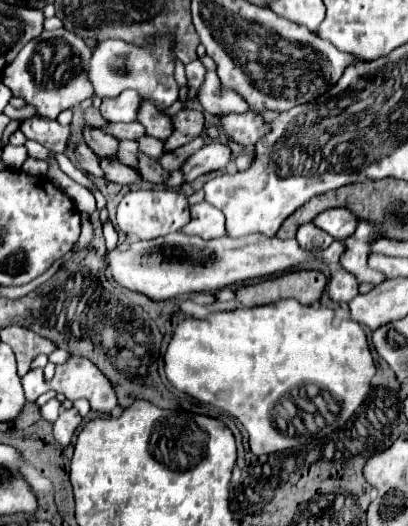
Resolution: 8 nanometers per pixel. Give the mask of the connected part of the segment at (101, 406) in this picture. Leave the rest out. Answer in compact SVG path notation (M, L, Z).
M72 356L66 364L56 366L56 374L54 374L54 378L52 378L50 382L47 382L44 379L42 368L34 369L33 381L35 381L35 392L34 388L32 388L32 372L28 372L28 374L22 378L22 386L24 386L24 392L26 392L26 400L28 400L28 402L34 402L38 396L47 392L48 388L52 388L52 390L56 390L56 392L64 394L64 396L66 396L66 398L70 398L70 400L78 400L78 398L86 398L86 400L90 400L92 410L98 410L98 412L106 412L106 414L108 414L110 410L114 410L114 408L118 406L116 392L114 392L114 388L112 388L112 384L110 384L110 380L108 380L108 378L100 372L100 368L98 368L94 362L90 362L88 358L82 358L82 356Z

